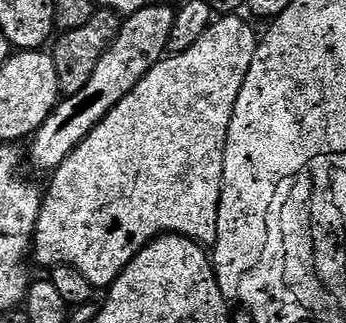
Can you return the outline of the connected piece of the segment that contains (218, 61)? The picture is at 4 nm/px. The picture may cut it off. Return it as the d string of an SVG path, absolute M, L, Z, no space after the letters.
M220 16L213 21L212 27L184 54L174 54L160 59L150 68L150 72L124 99L114 107L105 118L90 132L90 136L74 149L68 159L51 175L52 183L43 195L44 203L40 209L40 219L36 225L34 239L34 258L46 268L55 266L72 266L89 281L92 287L107 288L115 282L116 277L128 267L135 258L156 238L165 234L180 234L183 238L191 238L201 244L212 244L218 236L219 200L224 191L224 153L226 152L226 136L230 132L230 120L234 116L234 104L238 104L238 92L242 92L242 84L246 80L246 72L250 72L250 64L254 60L254 52L258 45L258 34L244 16Z

